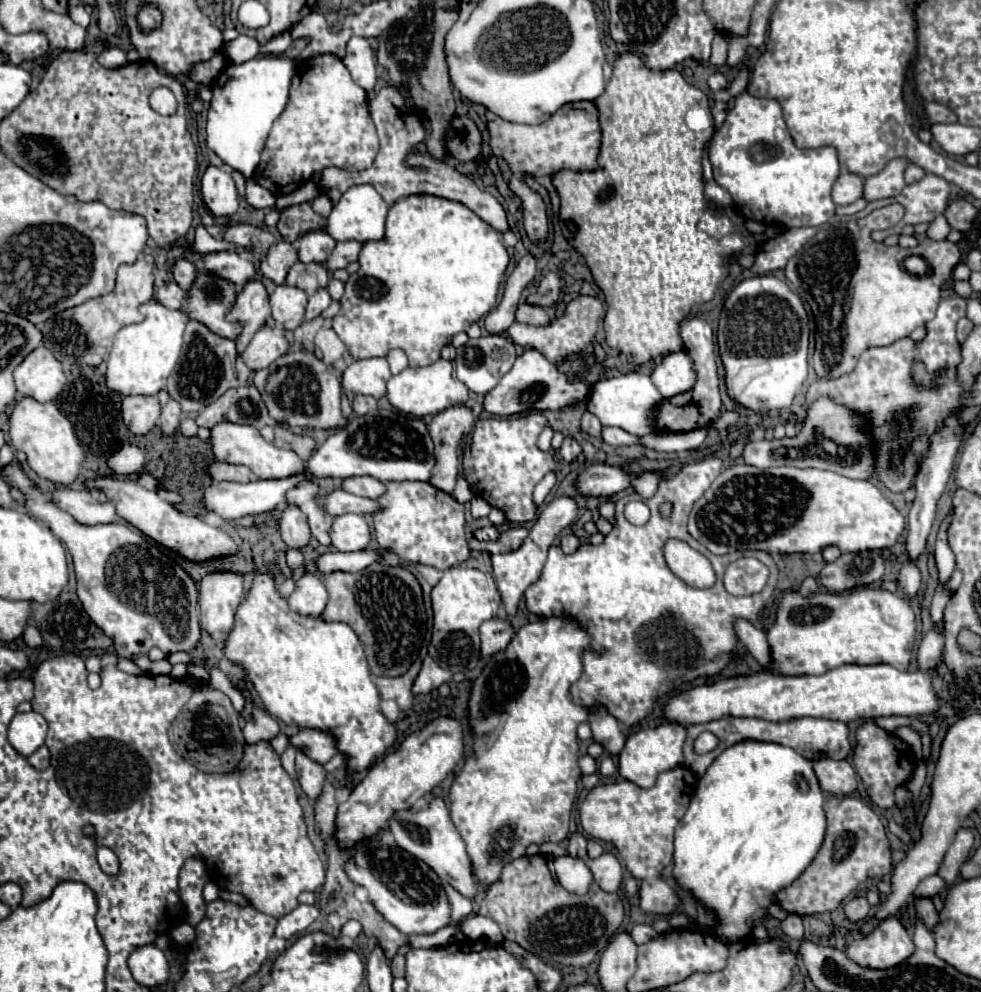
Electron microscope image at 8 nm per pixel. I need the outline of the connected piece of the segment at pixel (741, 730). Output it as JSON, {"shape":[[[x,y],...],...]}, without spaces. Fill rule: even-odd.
{"shape":[[[725,718],[725,720],[713,720],[707,724],[691,724],[687,726],[687,740],[683,746],[685,754],[685,768],[691,768],[697,778],[705,774],[705,770],[713,764],[713,760],[729,746],[745,742],[745,740],[757,740],[757,742],[775,742],[783,744],[789,748],[795,748],[803,758],[807,760],[819,760],[819,758],[833,758],[833,760],[845,760],[847,754],[851,752],[851,742],[849,742],[849,726],[845,722],[833,722],[833,720],[823,720],[823,718],[795,718],[789,722],[767,722],[759,718]],[[701,732],[713,732],[719,734],[721,744],[705,756],[705,760],[695,760],[693,754],[693,742]]]}

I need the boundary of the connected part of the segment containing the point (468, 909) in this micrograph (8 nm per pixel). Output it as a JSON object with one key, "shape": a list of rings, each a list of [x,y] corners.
{"shape":[[[443,882],[443,888],[447,892],[447,898],[451,900],[451,916],[455,922],[467,918],[471,912],[473,912],[473,904],[469,898],[465,896],[459,896],[459,892],[455,892],[455,888],[451,888],[451,884]]]}

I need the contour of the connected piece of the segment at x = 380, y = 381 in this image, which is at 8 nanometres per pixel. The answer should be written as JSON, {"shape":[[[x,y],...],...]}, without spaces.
{"shape":[[[385,358],[355,360],[343,372],[343,388],[347,394],[365,394],[373,398],[385,396],[385,384],[391,378]]]}

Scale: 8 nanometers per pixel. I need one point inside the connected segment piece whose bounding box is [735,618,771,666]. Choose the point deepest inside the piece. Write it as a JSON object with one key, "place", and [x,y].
{"place":[754,639]}

